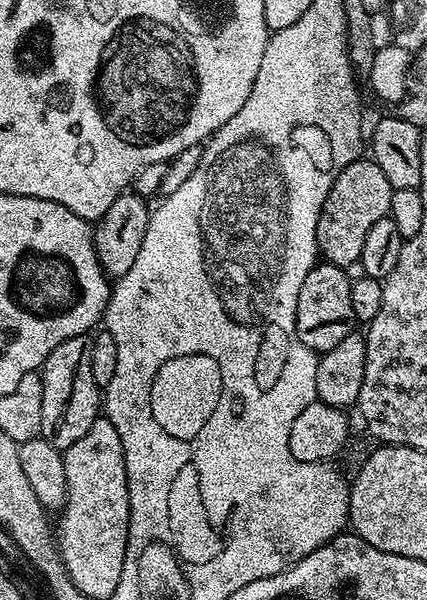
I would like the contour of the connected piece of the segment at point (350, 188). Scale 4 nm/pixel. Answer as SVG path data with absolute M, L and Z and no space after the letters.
M370 157L354 159L333 181L321 209L317 221L317 245L320 256L326 262L344 269L350 268L350 263L358 264L361 249L365 246L365 237L369 233L369 225L390 216L391 193L389 181L385 173L381 173L381 165L377 165Z

